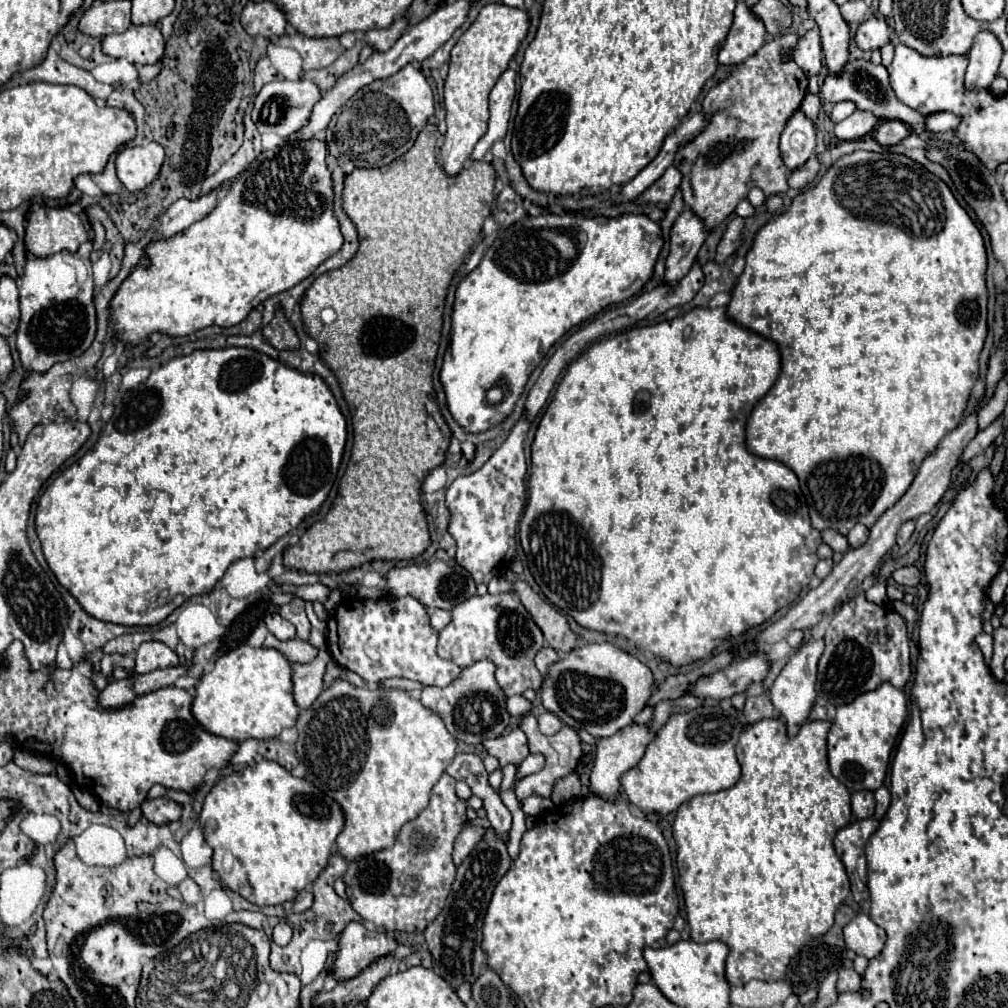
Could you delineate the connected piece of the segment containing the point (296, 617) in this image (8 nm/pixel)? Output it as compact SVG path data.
M292 599L290 603L282 605L280 615L282 615L284 619L288 619L288 621L296 627L298 639L302 639L302 641L308 641L308 639L310 639L310 621L308 621L308 617L306 617L304 601L302 601L302 599Z

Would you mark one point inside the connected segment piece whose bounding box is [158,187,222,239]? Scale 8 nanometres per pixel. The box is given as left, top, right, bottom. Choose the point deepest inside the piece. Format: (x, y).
(182, 213)

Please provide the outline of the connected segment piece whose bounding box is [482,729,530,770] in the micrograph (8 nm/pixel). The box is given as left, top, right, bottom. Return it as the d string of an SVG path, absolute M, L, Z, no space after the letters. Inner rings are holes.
M512 729L508 735L502 735L496 739L486 739L486 743L482 745L490 755L494 755L500 761L500 770L514 761L518 765L518 761L524 761L530 753L526 735L520 729Z

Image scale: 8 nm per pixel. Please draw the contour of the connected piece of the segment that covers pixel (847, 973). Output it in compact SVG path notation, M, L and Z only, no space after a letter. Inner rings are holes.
M838 969L838 993L844 993L844 991L860 991L860 975L854 971L854 969Z

